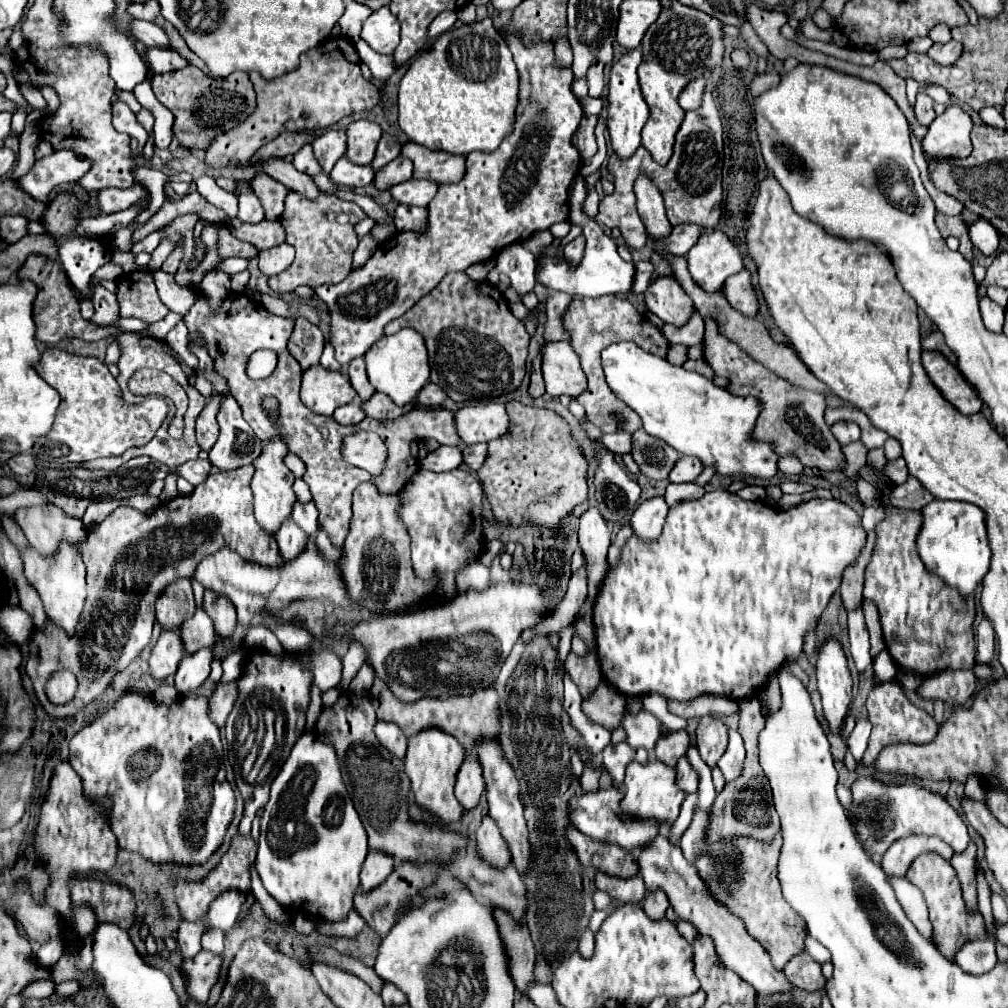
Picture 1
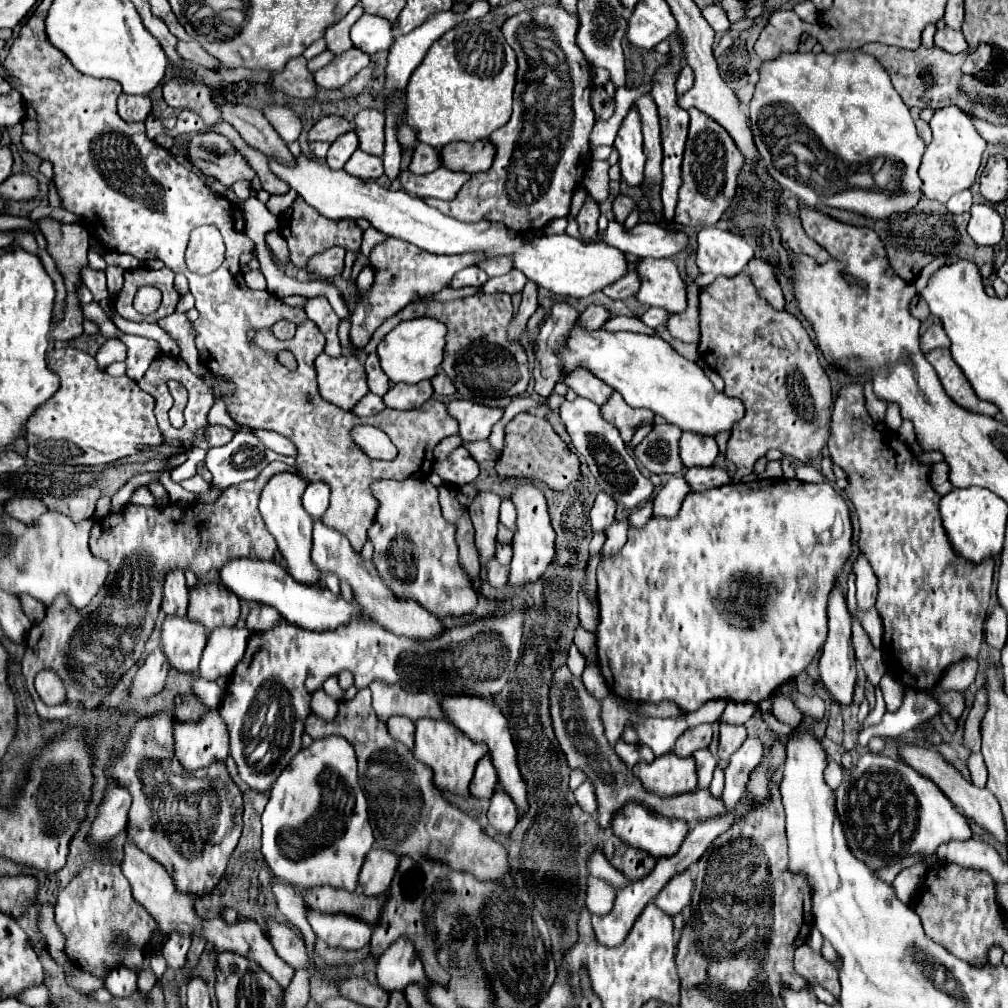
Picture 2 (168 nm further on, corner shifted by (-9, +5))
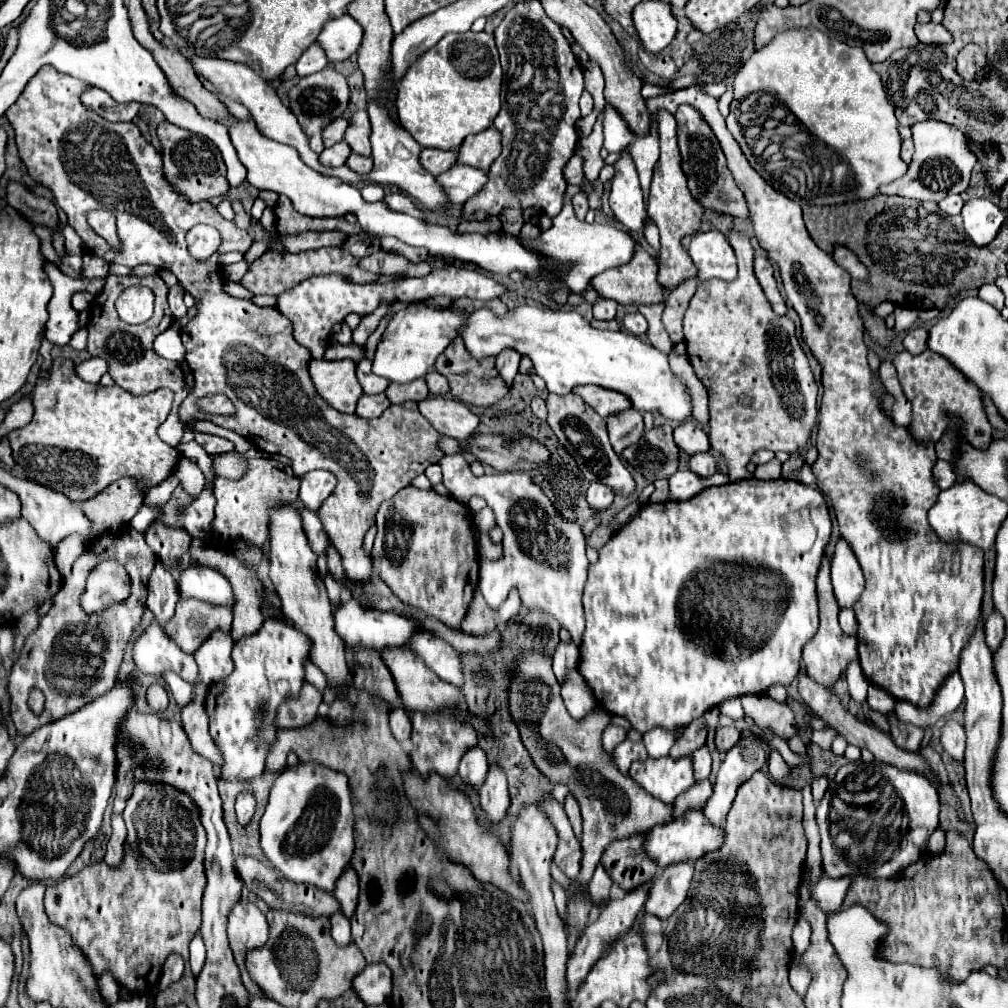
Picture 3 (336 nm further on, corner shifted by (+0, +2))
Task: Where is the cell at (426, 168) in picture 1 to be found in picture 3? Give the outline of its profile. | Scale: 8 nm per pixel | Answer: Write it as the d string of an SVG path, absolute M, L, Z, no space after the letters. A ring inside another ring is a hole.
M489 126L487 130L483 130L483 134L473 134L471 138L463 140L457 162L489 170L491 162L499 154L501 154L501 134L495 130L495 126Z

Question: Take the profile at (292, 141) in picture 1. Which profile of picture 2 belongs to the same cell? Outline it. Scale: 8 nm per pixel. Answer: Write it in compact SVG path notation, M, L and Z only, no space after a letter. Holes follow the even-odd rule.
M328 115L328 117L322 117L320 121L314 123L314 127L308 131L308 141L328 141L328 143L332 143L338 135L342 135L350 129L352 129L352 125L344 117Z

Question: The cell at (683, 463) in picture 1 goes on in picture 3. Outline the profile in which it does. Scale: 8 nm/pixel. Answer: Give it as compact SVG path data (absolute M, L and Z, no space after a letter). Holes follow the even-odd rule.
M689 420L689 422L683 422L681 426L677 426L673 436L675 436L677 446L689 454L709 450L709 438L695 420Z

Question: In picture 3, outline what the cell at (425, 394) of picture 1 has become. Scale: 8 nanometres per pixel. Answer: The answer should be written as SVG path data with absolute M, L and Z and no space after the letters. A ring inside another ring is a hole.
M431 370L431 372L425 376L425 380L427 380L429 392L431 392L433 396L445 396L445 394L449 394L449 384L447 384L447 378L445 378L443 374Z

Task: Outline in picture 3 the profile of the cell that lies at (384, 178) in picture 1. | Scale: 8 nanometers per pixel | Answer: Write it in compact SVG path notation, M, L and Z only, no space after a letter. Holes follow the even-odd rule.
M423 150L421 164L433 176L447 172L457 160L457 150Z

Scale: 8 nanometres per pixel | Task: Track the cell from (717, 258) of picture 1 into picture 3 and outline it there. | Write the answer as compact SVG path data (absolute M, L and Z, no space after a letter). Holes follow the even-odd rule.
M699 232L689 242L689 256L693 258L699 280L719 278L719 280L735 280L737 278L737 260L729 240L717 232Z

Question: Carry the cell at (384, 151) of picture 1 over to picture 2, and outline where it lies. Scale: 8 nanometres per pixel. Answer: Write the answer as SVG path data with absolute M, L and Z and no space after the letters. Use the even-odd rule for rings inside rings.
M438 167L436 171L426 173L426 175L400 171L396 179L402 183L402 189L412 195L418 195L422 199L434 197L434 199L450 201L456 197L456 193L460 191L460 187L466 183L468 177L470 177L468 173L454 173L444 167Z

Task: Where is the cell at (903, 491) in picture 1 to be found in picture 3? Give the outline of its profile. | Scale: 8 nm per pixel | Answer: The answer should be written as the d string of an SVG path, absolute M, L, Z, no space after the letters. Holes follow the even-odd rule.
M937 460L935 462L933 478L935 478L935 482L937 482L937 486L941 490L947 490L947 488L951 488L957 482L957 474L955 474L955 470L951 474L951 470L953 470L953 466L949 462L945 462L945 460Z

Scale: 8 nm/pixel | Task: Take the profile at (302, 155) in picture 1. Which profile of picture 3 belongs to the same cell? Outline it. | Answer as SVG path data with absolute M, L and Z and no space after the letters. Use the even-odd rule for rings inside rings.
M327 66L327 68L319 70L319 72L315 72L315 74L299 78L291 86L291 90L289 90L289 108L297 116L301 128L309 136L313 152L317 152L317 154L321 154L323 148L325 148L323 146L323 136L321 136L323 126L333 122L335 118L343 116L347 106L349 106L349 86L347 86L347 80L333 66Z

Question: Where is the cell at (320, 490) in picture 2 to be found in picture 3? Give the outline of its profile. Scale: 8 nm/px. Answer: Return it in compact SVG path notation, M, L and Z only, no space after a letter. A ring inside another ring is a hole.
M313 470L313 472L307 472L303 478L301 478L301 492L299 492L299 502L317 512L319 506L323 504L325 498L331 496L331 492L335 490L337 486L337 478L327 472L327 470Z

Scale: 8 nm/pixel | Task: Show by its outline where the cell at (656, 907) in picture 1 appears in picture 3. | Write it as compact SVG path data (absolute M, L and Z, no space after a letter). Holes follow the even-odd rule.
M677 862L661 868L653 878L645 912L657 916L659 920L667 920L687 898L693 866L693 862Z

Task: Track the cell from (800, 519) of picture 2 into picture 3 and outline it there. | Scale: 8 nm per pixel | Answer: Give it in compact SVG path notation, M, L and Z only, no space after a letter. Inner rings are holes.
M737 480L723 486L711 486L689 500L667 500L667 502L647 502L639 508L631 520L621 526L613 538L599 550L597 564L589 566L589 576L585 582L583 606L585 606L585 632L579 644L579 674L591 688L597 704L609 714L623 716L641 734L663 726L665 730L679 730L691 720L701 718L707 710L719 706L723 700L739 698L745 694L765 694L771 686L789 686L797 678L801 668L801 650L807 640L813 638L819 626L815 576L831 536L831 516L823 494L811 486L795 480Z

